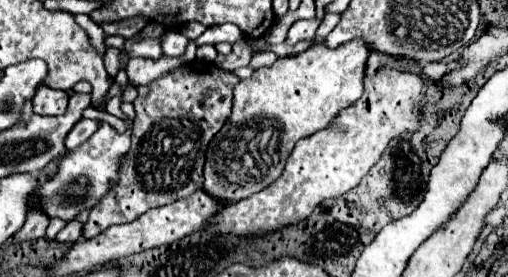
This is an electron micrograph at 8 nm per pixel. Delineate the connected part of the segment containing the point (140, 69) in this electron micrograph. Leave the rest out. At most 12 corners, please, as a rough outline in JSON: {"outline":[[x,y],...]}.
{"outline":[[190,41],[184,57],[130,59],[128,81],[134,87],[162,77],[168,69],[196,59]]}

